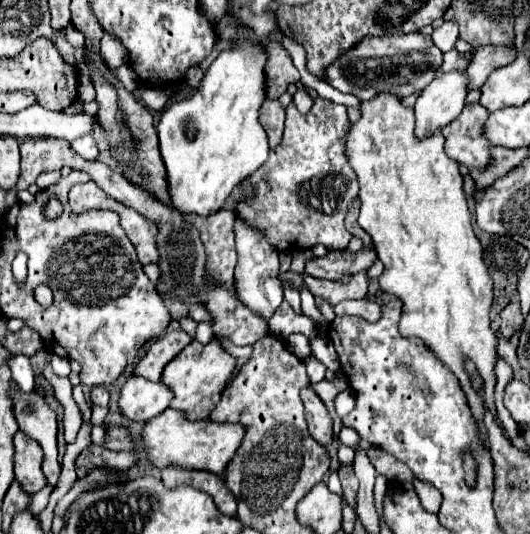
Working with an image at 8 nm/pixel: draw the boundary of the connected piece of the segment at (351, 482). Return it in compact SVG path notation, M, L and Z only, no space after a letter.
M341 464L341 468L339 468L339 478L341 478L341 484L343 484L343 492L345 492L347 504L349 504L349 506L355 506L355 494L357 494L359 482L357 482L357 478L355 478L353 466Z

